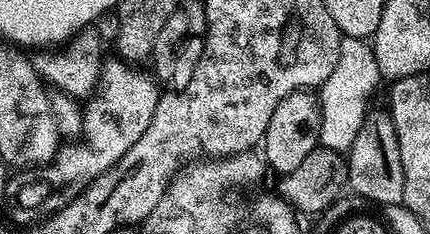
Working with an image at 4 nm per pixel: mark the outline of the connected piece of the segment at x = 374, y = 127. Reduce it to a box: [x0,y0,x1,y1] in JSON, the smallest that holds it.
[346,109,404,207]

